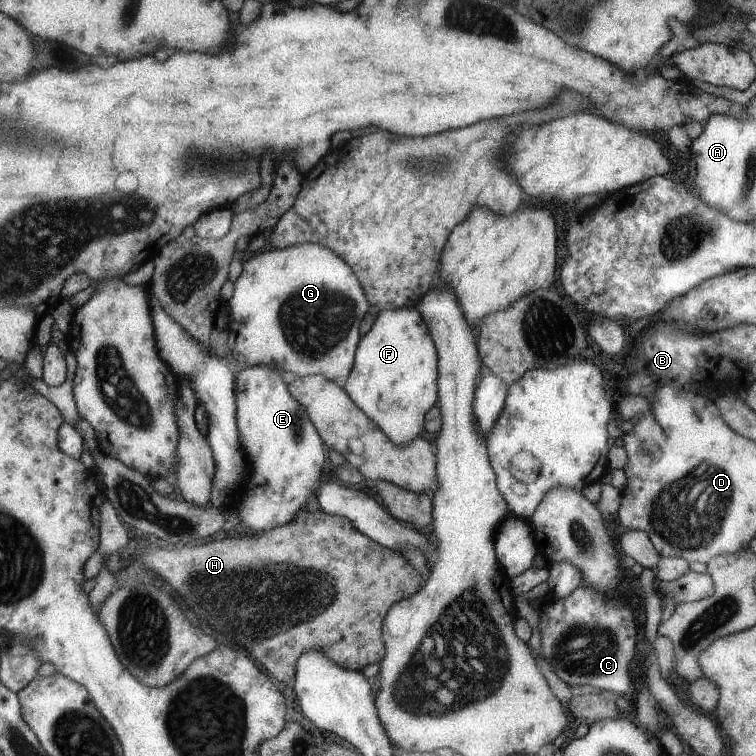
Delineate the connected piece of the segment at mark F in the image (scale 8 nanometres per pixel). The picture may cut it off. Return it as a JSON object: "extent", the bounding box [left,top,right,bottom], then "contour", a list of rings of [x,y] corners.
{"extent":[340,307,438,445],"contour":[[[400,307],[399,309],[388,309],[385,311],[380,311],[378,313],[378,318],[374,321],[374,324],[371,326],[371,329],[367,334],[362,336],[362,339],[359,340],[358,349],[354,353],[354,367],[351,368],[350,375],[346,377],[345,380],[340,381],[342,388],[345,390],[347,396],[350,397],[350,400],[370,418],[371,421],[374,421],[377,424],[377,427],[390,438],[394,444],[403,445],[410,443],[412,439],[418,438],[419,435],[425,436],[423,431],[423,416],[425,412],[431,408],[431,404],[438,400],[437,398],[437,367],[438,367],[438,352],[435,352],[435,344],[431,342],[430,332],[426,328],[425,322],[422,320],[421,314],[418,310],[413,307]]]}

